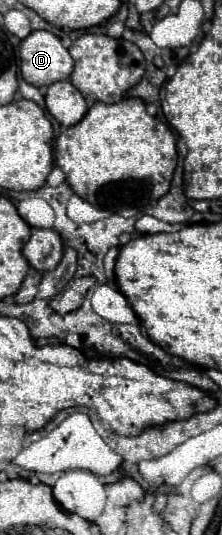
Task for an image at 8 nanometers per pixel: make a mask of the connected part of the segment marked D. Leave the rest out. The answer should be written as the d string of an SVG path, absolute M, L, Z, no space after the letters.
M34 30L22 40L19 53L21 77L36 88L68 80L72 74L74 60L52 32Z

